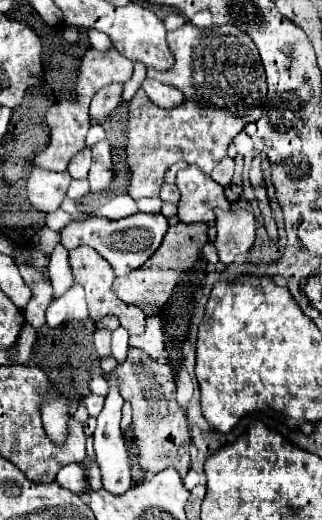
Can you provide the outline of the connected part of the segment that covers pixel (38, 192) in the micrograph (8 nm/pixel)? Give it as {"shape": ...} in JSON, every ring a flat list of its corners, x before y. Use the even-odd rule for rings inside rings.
{"shape":[[33,169,27,179,27,197,35,209,43,213,53,213,65,199,69,183,71,177,67,171,53,173,45,169]]}

